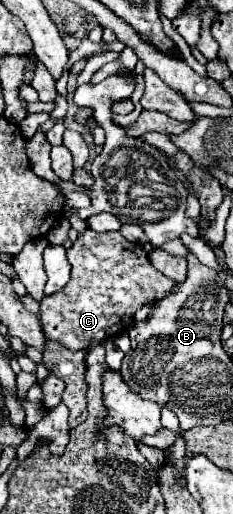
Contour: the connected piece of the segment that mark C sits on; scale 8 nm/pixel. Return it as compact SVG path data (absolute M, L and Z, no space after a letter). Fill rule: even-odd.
M86 230L68 250L68 262L72 266L72 278L70 284L58 294L44 296L40 302L40 322L44 328L44 334L48 340L56 340L58 344L70 348L70 350L88 350L92 342L104 342L124 330L130 328L134 314L150 300L160 300L168 294L168 290L174 286L162 272L158 272L150 260L148 252L138 242L128 242L120 232L92 232Z

